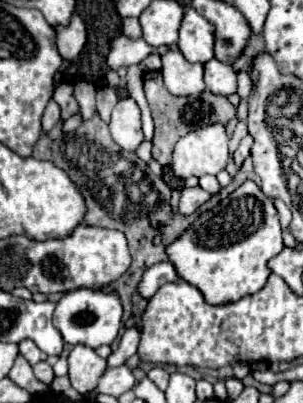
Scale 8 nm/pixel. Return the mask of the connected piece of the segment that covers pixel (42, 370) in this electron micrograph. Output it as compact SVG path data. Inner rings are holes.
M39 362L39 364L35 364L33 366L33 372L35 372L35 376L41 380L41 382L45 382L45 384L51 384L51 380L53 380L53 368L47 364L47 362Z

